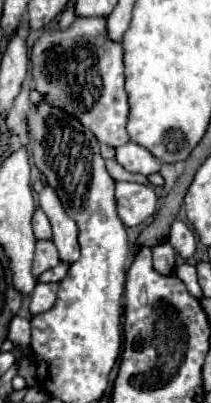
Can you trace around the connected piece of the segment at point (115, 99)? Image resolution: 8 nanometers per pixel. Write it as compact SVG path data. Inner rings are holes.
M75 17L67 29L47 29L31 47L33 87L51 107L79 119L99 143L119 147L129 143L125 131L129 105L123 75L123 45L109 39L107 17Z

